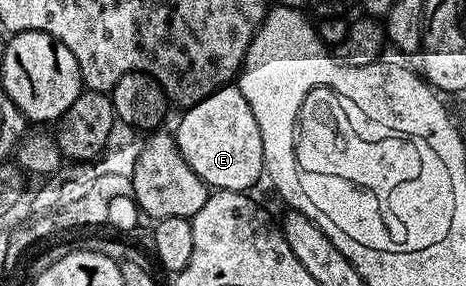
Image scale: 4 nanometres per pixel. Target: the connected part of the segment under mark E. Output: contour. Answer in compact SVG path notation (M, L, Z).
M231 82L224 85L223 88L217 88L208 98L204 98L196 106L185 109L181 115L182 121L179 122L178 129L173 129L172 135L174 140L178 143L180 154L186 159L188 166L192 166L192 170L204 181L207 189L217 190L219 192L249 193L251 191L250 187L252 187L258 179L263 179L266 163L264 162L264 142L260 138L260 126L256 122L256 114L252 114L252 106L248 106L248 98L244 98L242 89L238 87L237 83Z

